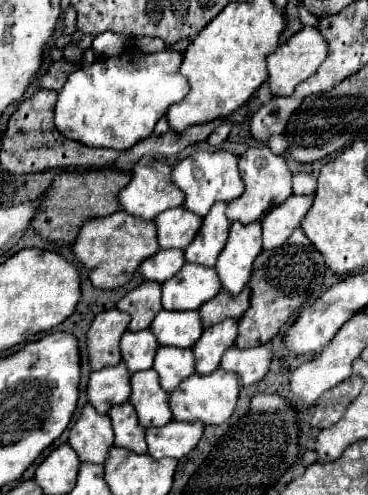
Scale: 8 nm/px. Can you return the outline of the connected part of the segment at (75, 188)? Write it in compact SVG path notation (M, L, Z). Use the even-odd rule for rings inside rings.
M111 168L93 170L93 172L61 172L61 174L57 174L55 180L51 182L51 188L47 188L47 192L43 194L35 218L31 220L33 232L53 244L61 244L61 240L65 246L73 244L77 238L77 232L85 220L107 216L107 214L113 214L119 210L117 194L123 186L127 186L129 178L131 178L129 174L117 172Z

